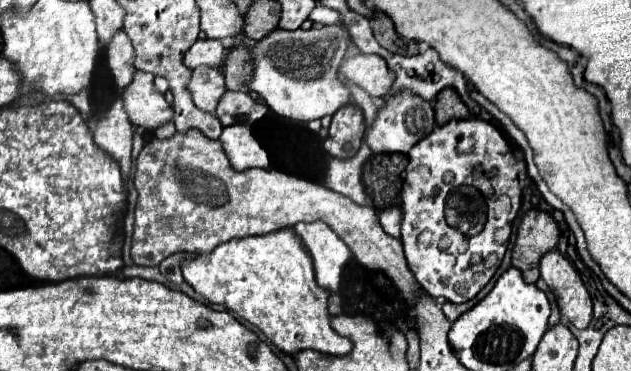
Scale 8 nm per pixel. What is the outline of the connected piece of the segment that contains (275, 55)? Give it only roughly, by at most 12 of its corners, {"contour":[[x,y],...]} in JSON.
{"contour":[[344,26],[274,30],[248,88],[296,122],[352,104]]}

